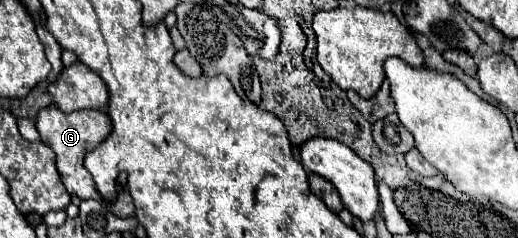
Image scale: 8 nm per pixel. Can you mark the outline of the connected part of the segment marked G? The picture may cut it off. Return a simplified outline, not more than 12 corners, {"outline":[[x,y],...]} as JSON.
{"outline":[[105,110],[37,116],[67,192],[103,202],[87,152],[111,132]]}

